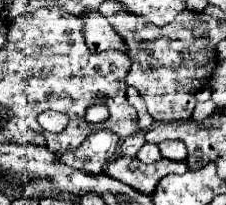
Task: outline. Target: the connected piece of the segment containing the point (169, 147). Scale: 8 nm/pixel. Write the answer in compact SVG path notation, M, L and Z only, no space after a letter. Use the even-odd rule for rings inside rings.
M163 141L159 143L159 151L165 159L173 159L173 161L181 161L187 157L187 149L183 141Z

